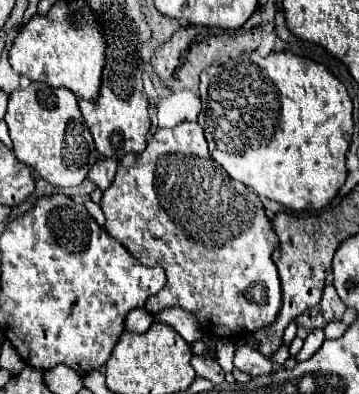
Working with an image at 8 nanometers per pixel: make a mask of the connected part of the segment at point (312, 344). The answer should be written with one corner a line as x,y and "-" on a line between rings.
314,329
308,337
306,337
306,341
304,341
304,347
302,347
302,351
294,357
296,359
296,363
300,363
300,361
306,361
308,357
312,357
318,349
320,349
320,345
322,345
322,341
324,341
326,337
324,337
324,333
322,333
322,329

